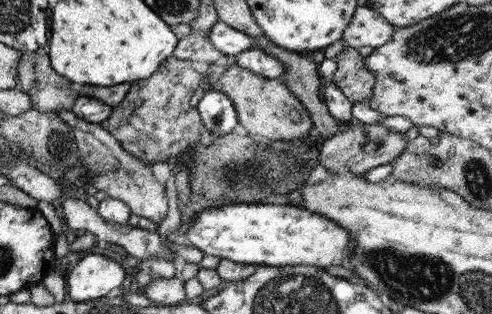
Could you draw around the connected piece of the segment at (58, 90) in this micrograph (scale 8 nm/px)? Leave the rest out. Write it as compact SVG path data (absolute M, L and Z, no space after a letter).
M40 48L36 51L19 51L19 60L16 70L17 89L28 94L31 107L40 112L58 112L61 109L70 110L78 93L70 89L71 81L52 71L46 51Z

